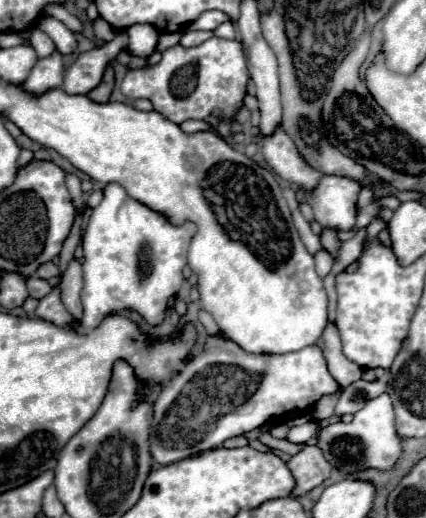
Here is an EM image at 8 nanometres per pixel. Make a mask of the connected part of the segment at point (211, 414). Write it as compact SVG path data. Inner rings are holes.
M209 337L205 351L199 353L193 361L187 361L179 375L161 389L157 401L153 403L149 433L149 451L153 461L157 465L169 465L193 457L201 451L217 449L225 439L249 433L251 429L257 429L275 417L283 417L295 411L309 411L307 407L311 407L319 397L329 395L337 389L335 379L327 371L327 363L319 363L319 359L321 357L317 345L287 355L251 355L229 339Z

